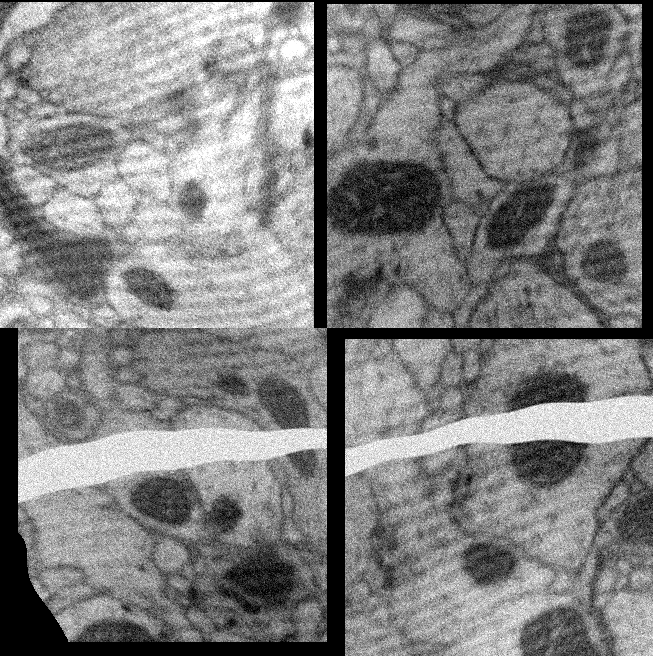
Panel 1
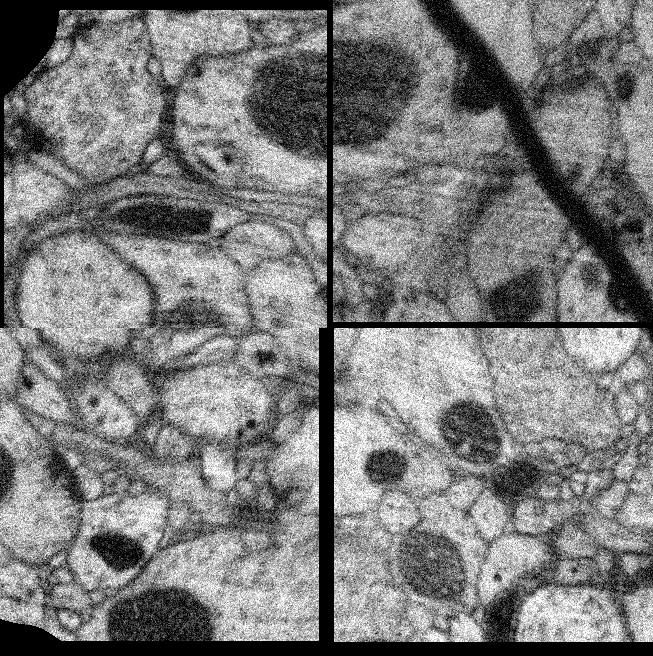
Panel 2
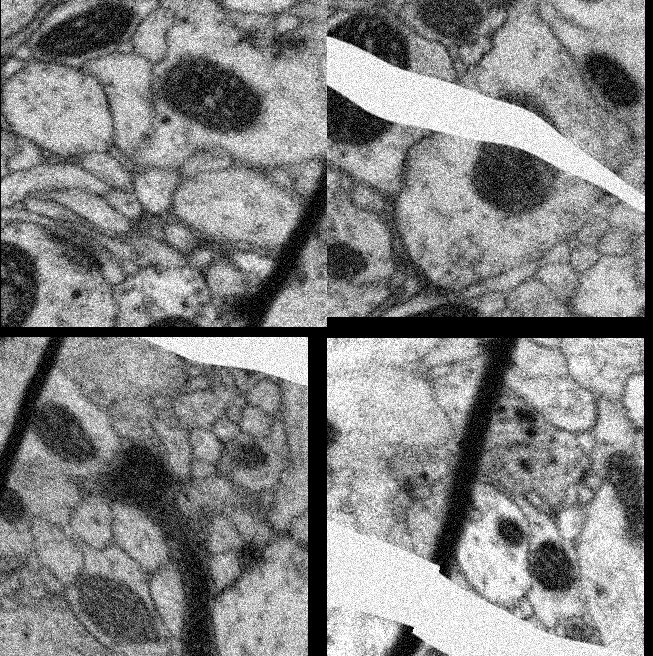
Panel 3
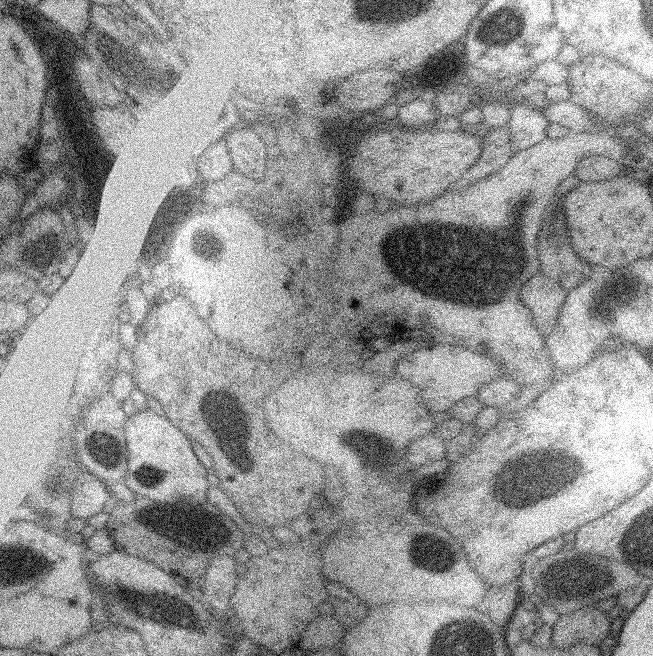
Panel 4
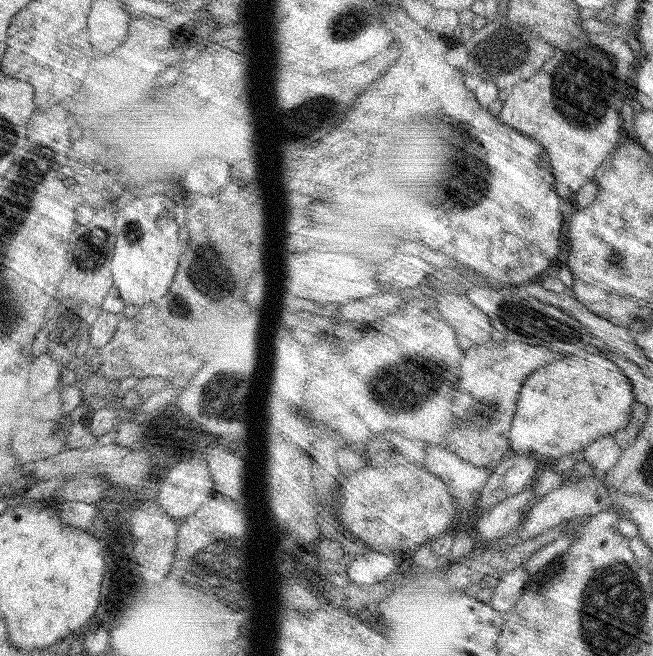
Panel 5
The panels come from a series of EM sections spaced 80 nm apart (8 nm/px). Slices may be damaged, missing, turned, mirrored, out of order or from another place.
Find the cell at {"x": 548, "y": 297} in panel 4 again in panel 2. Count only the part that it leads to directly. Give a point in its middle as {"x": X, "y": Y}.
{"x": 246, "y": 244}

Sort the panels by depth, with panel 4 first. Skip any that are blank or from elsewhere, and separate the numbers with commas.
4, 1, 3, 5, 2

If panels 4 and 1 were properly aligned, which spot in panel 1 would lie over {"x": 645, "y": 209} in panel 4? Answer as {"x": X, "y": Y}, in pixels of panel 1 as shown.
{"x": 548, "y": 113}

